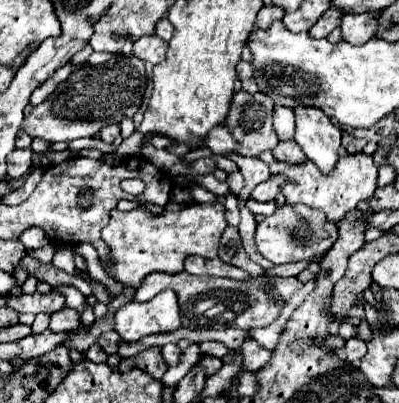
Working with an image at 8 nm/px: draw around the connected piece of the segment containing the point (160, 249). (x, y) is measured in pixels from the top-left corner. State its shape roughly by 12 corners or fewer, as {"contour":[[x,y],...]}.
{"contour":[[224,205],[152,215],[110,211],[102,239],[110,277],[140,287],[180,273],[188,255],[214,259]]}

